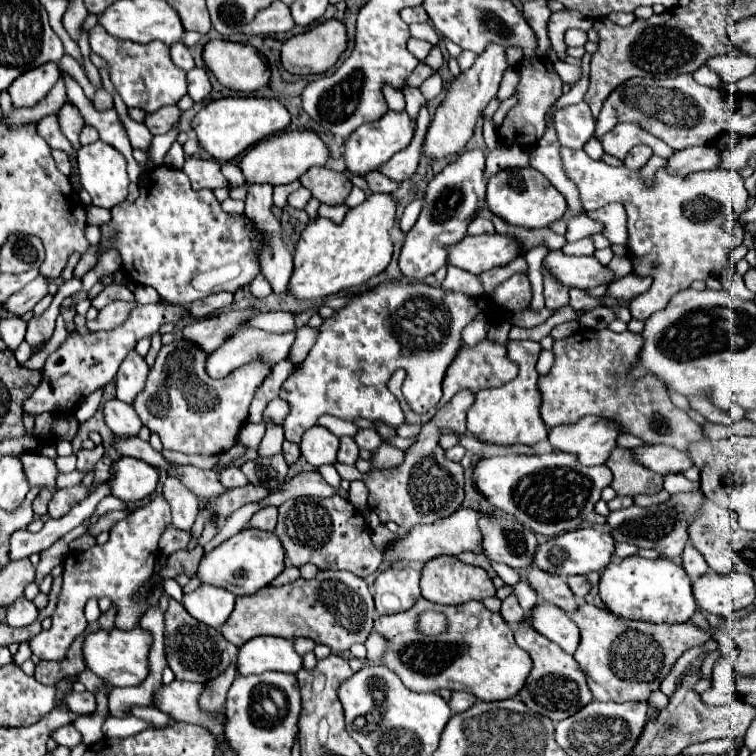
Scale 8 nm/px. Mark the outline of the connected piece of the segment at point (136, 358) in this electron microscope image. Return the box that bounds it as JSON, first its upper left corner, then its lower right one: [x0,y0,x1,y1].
[115,350,149,406]

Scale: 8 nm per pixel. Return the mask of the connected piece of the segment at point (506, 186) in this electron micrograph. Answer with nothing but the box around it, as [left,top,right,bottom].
[487,168,567,228]

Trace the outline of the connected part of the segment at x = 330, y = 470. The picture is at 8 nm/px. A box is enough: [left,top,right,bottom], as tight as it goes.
[319,464,341,488]

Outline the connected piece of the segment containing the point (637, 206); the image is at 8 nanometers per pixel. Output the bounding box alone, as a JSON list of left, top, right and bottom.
[561,148,749,320]

